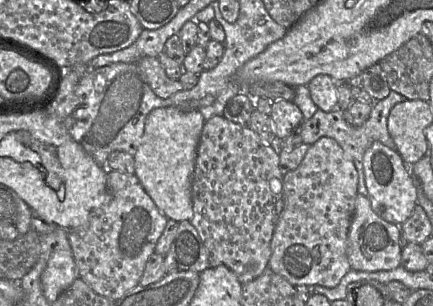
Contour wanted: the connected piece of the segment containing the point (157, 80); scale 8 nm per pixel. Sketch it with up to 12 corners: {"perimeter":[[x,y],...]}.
{"perimeter":[[157,57],[136,64],[152,91],[168,98],[183,89],[170,79]]}

